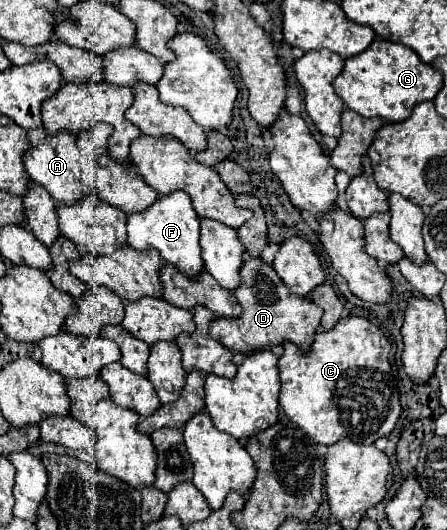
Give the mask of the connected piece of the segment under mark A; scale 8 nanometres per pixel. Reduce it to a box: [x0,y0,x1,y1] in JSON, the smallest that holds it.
[23,130,97,204]

